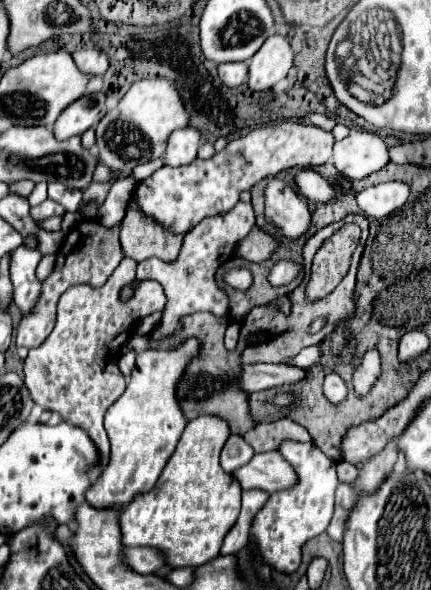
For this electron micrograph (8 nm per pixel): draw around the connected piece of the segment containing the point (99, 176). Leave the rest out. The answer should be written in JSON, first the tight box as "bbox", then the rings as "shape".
{"bbox":[93,162,113,182],"shape":[[[97,162],[93,182],[111,182],[111,180],[113,180],[113,170],[107,168],[103,162]]]}

